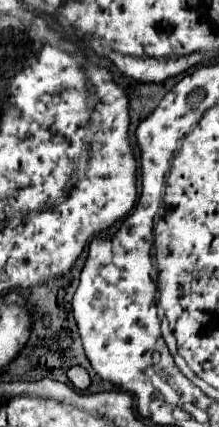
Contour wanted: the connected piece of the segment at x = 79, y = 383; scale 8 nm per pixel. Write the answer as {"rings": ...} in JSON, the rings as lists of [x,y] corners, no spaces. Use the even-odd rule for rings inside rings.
{"rings":[[[74,365],[74,367],[68,369],[68,379],[70,379],[70,383],[72,383],[76,389],[86,389],[86,387],[90,385],[90,377],[88,377],[86,369],[80,367],[80,365]]]}

